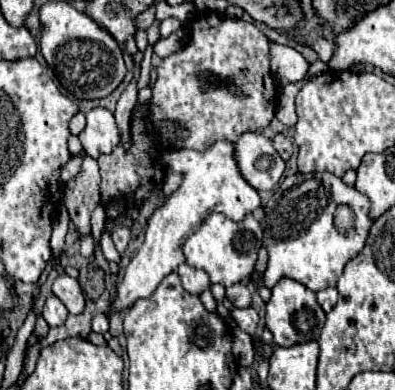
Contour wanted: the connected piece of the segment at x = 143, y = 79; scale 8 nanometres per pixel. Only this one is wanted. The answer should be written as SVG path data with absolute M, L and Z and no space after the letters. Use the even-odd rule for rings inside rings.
M147 46L144 52L144 58L141 63L141 72L140 78L138 81L138 89L144 88L150 80L150 72L151 72L151 57L153 54L153 46Z

